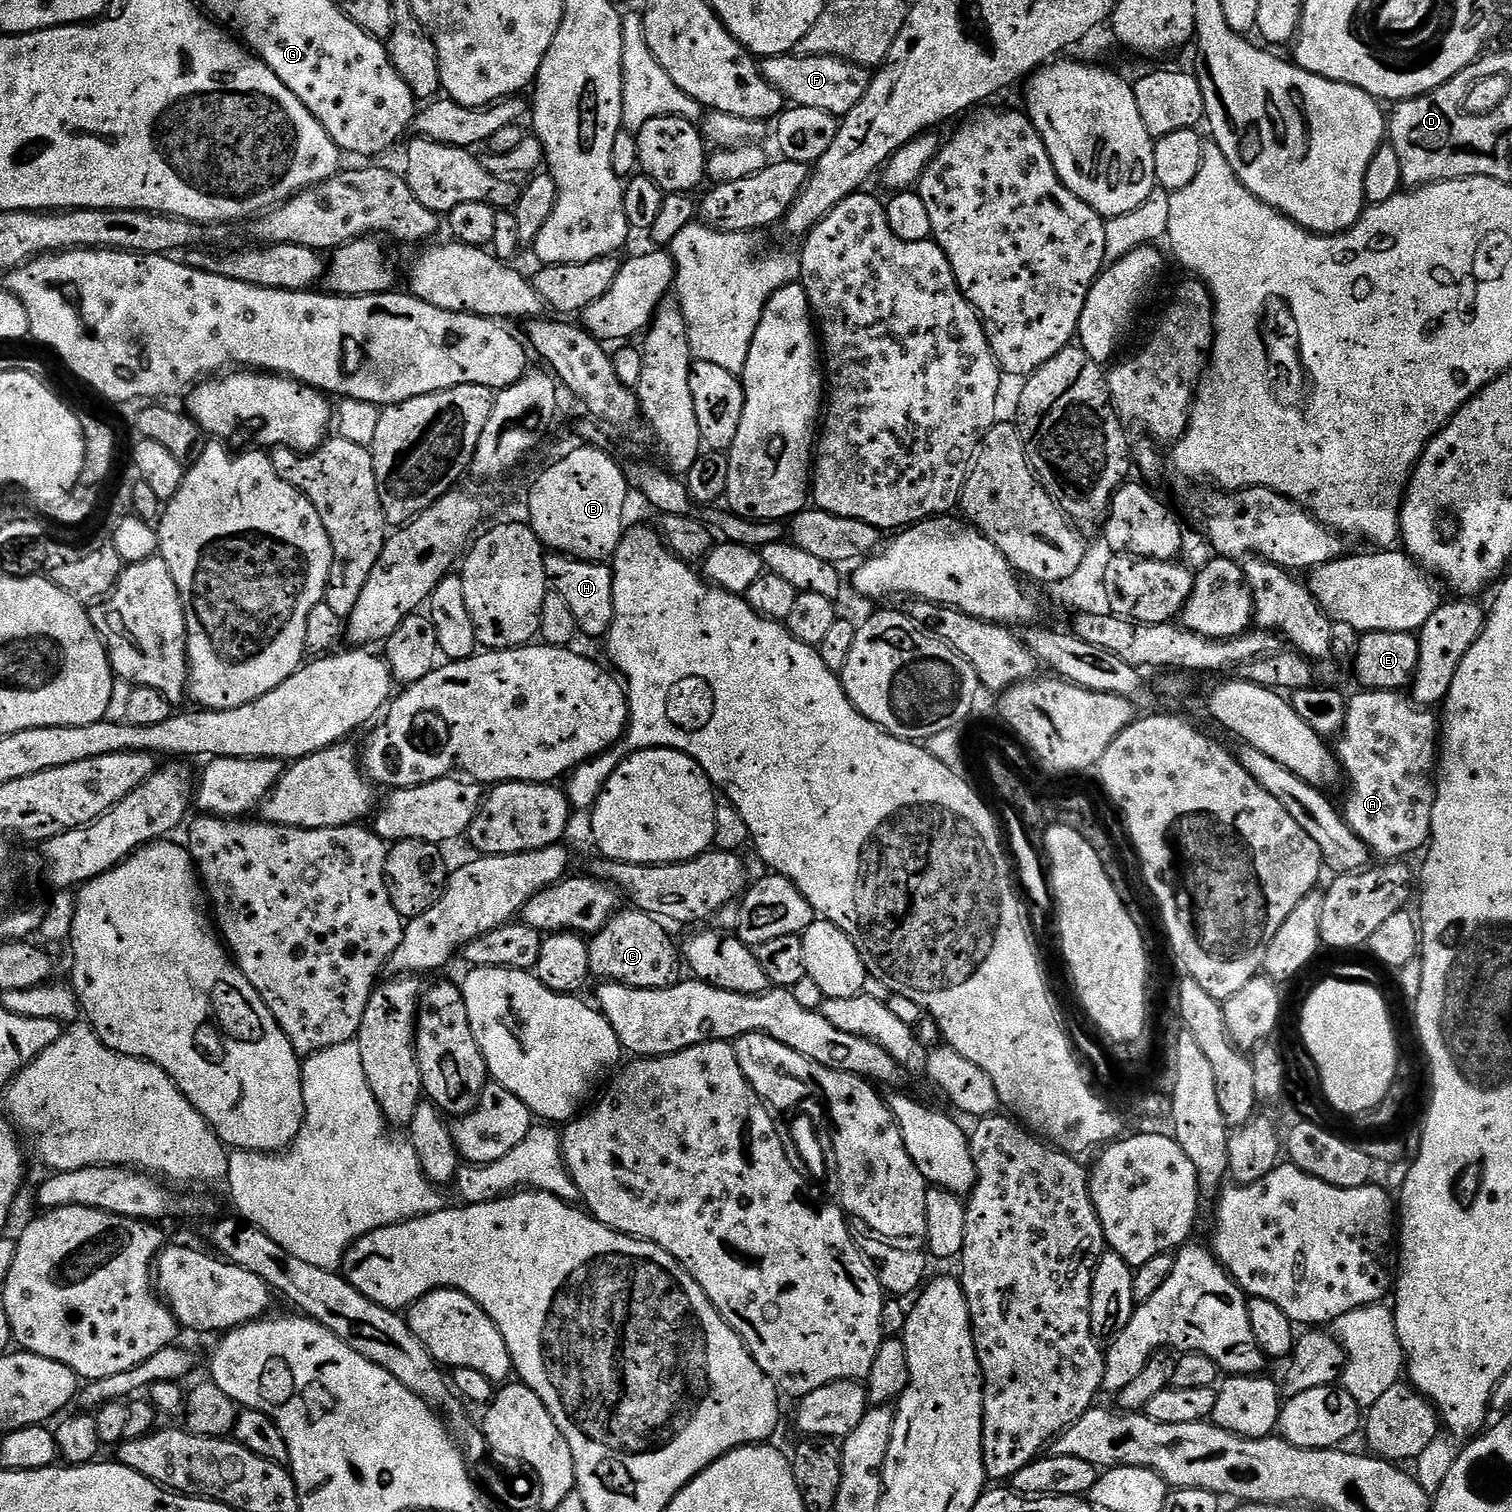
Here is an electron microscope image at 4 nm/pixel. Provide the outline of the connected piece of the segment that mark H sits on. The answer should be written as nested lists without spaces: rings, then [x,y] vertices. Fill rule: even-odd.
[[[549,551],[544,558],[544,569],[551,591],[562,594],[574,613],[579,635],[607,637],[612,629],[614,614],[614,578],[607,563],[594,560],[578,560],[562,552]]]

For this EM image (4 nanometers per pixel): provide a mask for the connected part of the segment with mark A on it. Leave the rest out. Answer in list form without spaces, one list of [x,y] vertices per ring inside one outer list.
[[[1360,690],[1357,693],[1348,700],[1344,729],[1334,744],[1346,782],[1348,778],[1348,797],[1342,803],[1342,815],[1350,830],[1366,842],[1373,857],[1396,862],[1408,858],[1404,856],[1411,852],[1419,853],[1432,835],[1438,775],[1438,716],[1432,713],[1435,711],[1417,704],[1411,695],[1399,691]]]

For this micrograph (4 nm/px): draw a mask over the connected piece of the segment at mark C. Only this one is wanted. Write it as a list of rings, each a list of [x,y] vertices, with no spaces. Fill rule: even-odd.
[[[639,910],[617,911],[600,932],[588,940],[590,973],[605,981],[628,984],[632,988],[666,988],[677,979],[678,944],[672,941],[657,917]]]

